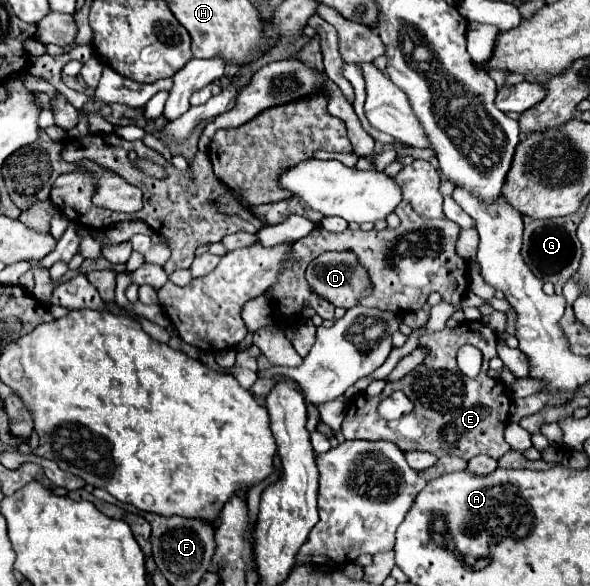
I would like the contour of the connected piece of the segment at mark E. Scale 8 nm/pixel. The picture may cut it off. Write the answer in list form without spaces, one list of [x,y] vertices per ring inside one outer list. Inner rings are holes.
[[[466,322],[452,330],[446,328],[440,332],[422,332],[418,338],[418,346],[428,348],[424,362],[406,378],[388,382],[382,394],[372,396],[384,398],[400,390],[414,402],[414,412],[410,412],[406,420],[388,422],[378,414],[380,400],[368,400],[368,394],[358,394],[348,402],[348,412],[340,426],[342,434],[346,436],[346,440],[388,440],[394,442],[402,452],[424,450],[438,458],[446,454],[454,454],[464,460],[470,460],[478,454],[500,458],[510,450],[508,442],[504,440],[504,428],[510,420],[512,398],[504,382],[492,380],[486,374],[488,362],[496,356],[496,344],[496,334],[484,322]],[[464,344],[472,344],[482,352],[482,368],[474,380],[462,376],[456,366],[456,352]]]

